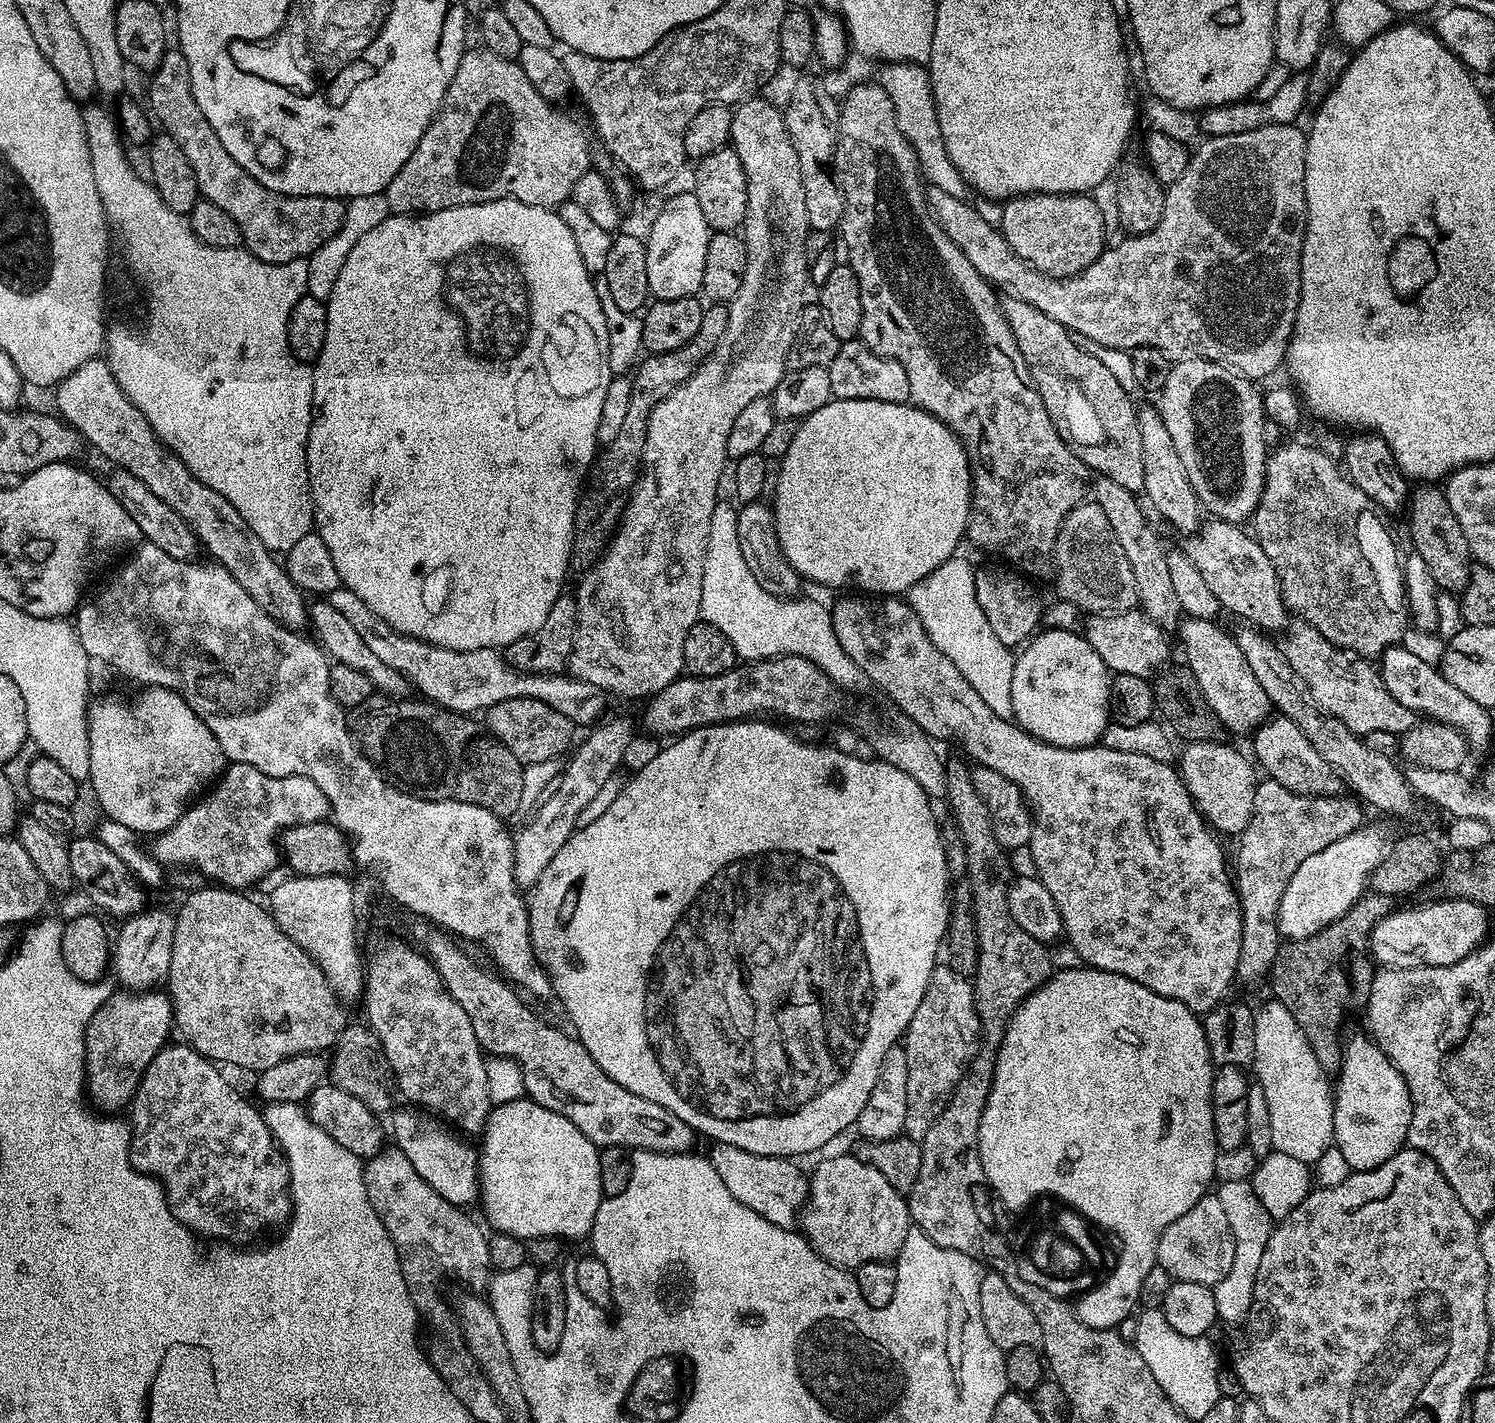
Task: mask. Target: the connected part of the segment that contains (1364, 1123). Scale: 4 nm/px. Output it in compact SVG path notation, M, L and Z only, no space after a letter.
M1367 1035L1356 1036L1347 1041L1342 1054L1342 1063L1338 1069L1340 1081L1334 1084L1334 1148L1349 1164L1352 1172L1369 1172L1382 1166L1394 1153L1405 1147L1410 1130L1412 1100L1407 1090L1403 1074L1386 1058L1376 1041Z

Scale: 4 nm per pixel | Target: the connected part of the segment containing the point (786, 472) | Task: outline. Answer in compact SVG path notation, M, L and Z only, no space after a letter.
M833 399L817 412L799 421L792 439L790 450L782 458L784 469L776 480L776 504L774 503L776 533L784 550L784 557L792 564L794 571L806 574L812 580L825 580L832 588L852 588L857 584L864 594L904 594L922 578L926 578L942 562L957 555L960 539L965 539L968 531L968 513L972 507L972 469L968 451L952 429L909 402L907 404L887 404L881 400L838 400Z

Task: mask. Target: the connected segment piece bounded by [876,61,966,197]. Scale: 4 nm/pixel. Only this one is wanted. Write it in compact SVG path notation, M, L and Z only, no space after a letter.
M887 61L883 63L876 82L886 90L895 108L895 120L903 136L911 142L916 152L922 178L929 184L942 188L951 196L965 195L966 181L953 164L941 136L941 126L937 120L936 104L933 101L931 80L925 65L915 61Z

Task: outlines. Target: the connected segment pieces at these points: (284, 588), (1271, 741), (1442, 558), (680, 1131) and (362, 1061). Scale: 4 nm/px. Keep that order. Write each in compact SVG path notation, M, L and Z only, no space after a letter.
M97 358L78 366L78 370L74 370L74 374L67 376L61 384L55 385L55 392L56 404L60 407L59 415L71 424L87 443L89 440L102 455L109 456L114 463L120 464L116 466L133 472L148 489L154 494L158 494L158 498L162 498L168 506L173 508L192 528L203 551L205 548L212 555L209 557L213 561L223 565L226 570L230 570L230 574L234 574L234 578L244 587L246 594L250 594L250 598L254 598L254 602L258 602L258 606L262 606L262 610L266 610L285 628L300 630L303 629L303 624L305 626L309 623L310 608L307 603L304 605L305 593L289 578L285 565L269 552L267 546L262 542L262 538L258 538L258 534L254 534L254 530L245 522L242 513L226 497L218 494L218 490L202 483L179 460L175 452L161 442L156 431L150 426L150 422L142 414L142 410L138 410L138 406L134 406L134 402L130 402L128 395L118 386L107 359Z
M1269 718L1255 729L1252 738L1255 763L1268 771L1265 772L1267 779L1278 781L1286 786L1286 790L1300 796L1337 796L1345 791L1346 785L1340 773L1330 766L1330 762L1326 762L1326 758L1322 758L1322 754L1318 754L1318 750L1314 750L1306 734L1302 734L1294 721Z
M1424 486L1421 488L1424 489L1417 496L1415 493L1410 502L1410 512L1412 508L1412 514L1408 518L1408 528L1414 544L1413 549L1415 553L1418 553L1423 558L1423 562L1427 564L1437 587L1441 591L1446 590L1453 592L1453 594L1459 594L1469 584L1469 575L1474 567L1474 557L1469 548L1469 540L1466 538L1465 532L1462 530L1458 518L1454 514L1454 510L1450 510L1450 502L1447 495L1441 489L1439 492L1436 486Z
M440 935L444 936L434 937L429 942L428 948L426 947L426 952L438 970L438 974L444 979L445 988L456 999L458 1006L466 1010L470 1018L470 1026L474 1026L474 1034L478 1038L481 1049L493 1057L514 1060L520 1065L520 1078L524 1081L524 1091L535 1104L552 1108L558 1114L570 1118L570 1122L574 1122L574 1126L578 1126L578 1130L582 1130L582 1134L586 1134L586 1138L590 1138L590 1142L601 1149L618 1148L669 1154L684 1154L691 1149L688 1147L692 1144L694 1129L686 1122L682 1122L682 1118L658 1106L658 1102L638 1098L638 1094L630 1094L626 1086L618 1086L618 1082L614 1082L614 1078L610 1078L596 1065L594 1058L590 1058L586 1046L582 1046L575 1035L568 1033L567 1036L562 1029L543 1024L520 1001L521 993L511 983L503 984L494 973L479 968L458 945L452 942L451 935Z
M349 1023L340 1031L340 1036L330 1052L332 1055L332 1060L330 1056L330 1080L337 1088L346 1090L346 1094L354 1094L354 1098L358 1098L358 1102L362 1102L372 1112L388 1114L394 1108L392 1067L375 1032L363 1023L360 1024Z

